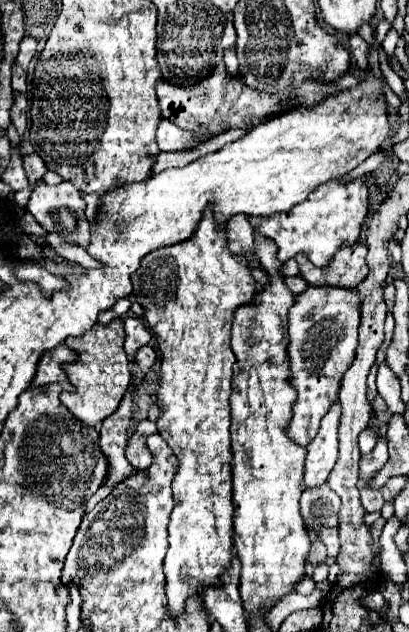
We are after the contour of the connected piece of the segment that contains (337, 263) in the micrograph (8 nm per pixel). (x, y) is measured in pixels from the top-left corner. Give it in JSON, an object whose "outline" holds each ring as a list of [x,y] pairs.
{"outline":[[[346,244],[342,246],[326,268],[316,268],[304,254],[296,256],[300,276],[314,286],[344,286],[356,288],[368,272],[366,264],[368,248],[364,244]]]}

